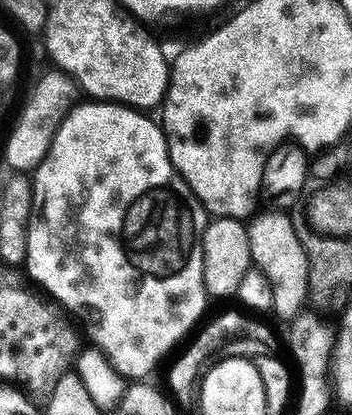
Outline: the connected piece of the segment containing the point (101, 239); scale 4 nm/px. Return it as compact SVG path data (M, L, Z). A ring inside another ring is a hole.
M83 102L87 103L73 106L60 121L47 155L30 176L33 203L27 226L25 268L28 277L40 287L35 286L40 292L48 291L65 310L72 311L83 322L82 334L87 334L95 342L92 343L94 350L111 364L112 370L122 375L124 380L143 381L163 358L166 360L196 330L197 324L204 318L203 310L207 307L209 296L203 284L203 230L208 225L209 216L184 179L173 173L167 138L163 136L162 126L147 116L150 114L125 107L122 103Z

